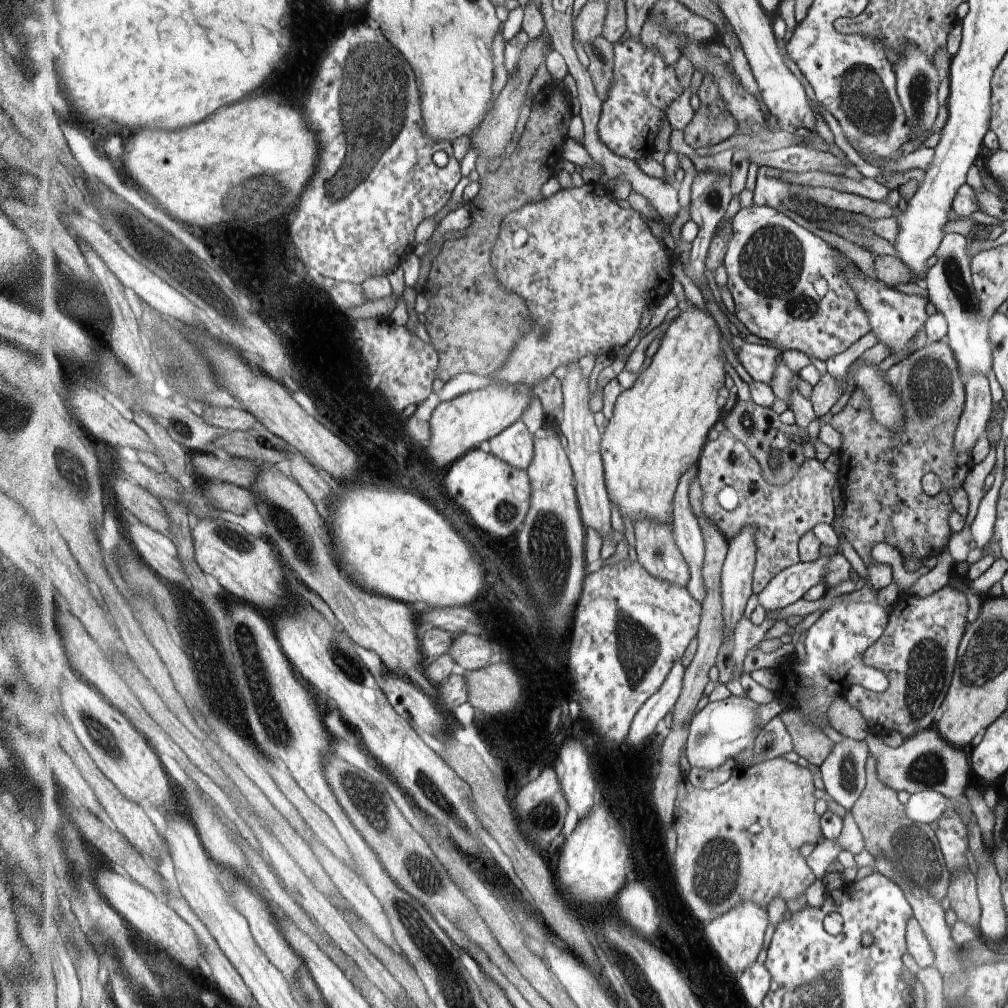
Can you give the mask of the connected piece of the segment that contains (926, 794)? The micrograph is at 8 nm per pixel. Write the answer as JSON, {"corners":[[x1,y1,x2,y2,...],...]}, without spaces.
{"corners":[[923,790,910,794,907,803,904,804,905,816,911,822,925,822,930,826,947,810,948,800,941,793,934,790]]}

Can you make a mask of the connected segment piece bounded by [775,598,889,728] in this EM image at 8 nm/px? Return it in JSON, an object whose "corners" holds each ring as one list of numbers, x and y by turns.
{"corners":[[847,598,837,600,831,610,825,611,807,630,804,642,806,659,799,660,794,655,783,659,779,669,779,686,775,692,786,709,799,708,809,722,813,720,813,724,825,728,825,724,829,724,827,712,833,700,837,696,846,696,855,684,875,692,885,692,889,683,887,675,867,666,864,654,885,634,888,622,883,604,853,602]]}

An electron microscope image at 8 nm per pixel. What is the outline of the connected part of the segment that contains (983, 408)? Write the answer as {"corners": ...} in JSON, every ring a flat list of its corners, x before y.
{"corners":[[983,374,966,377,965,406,955,431,955,452,969,454,991,413,987,378]]}

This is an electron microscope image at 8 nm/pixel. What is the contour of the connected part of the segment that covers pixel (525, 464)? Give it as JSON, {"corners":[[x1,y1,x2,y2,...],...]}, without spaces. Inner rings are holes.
{"corners":[[519,419,505,431,489,441,490,450,501,460,507,460,513,468,528,470,534,456,534,436]]}

